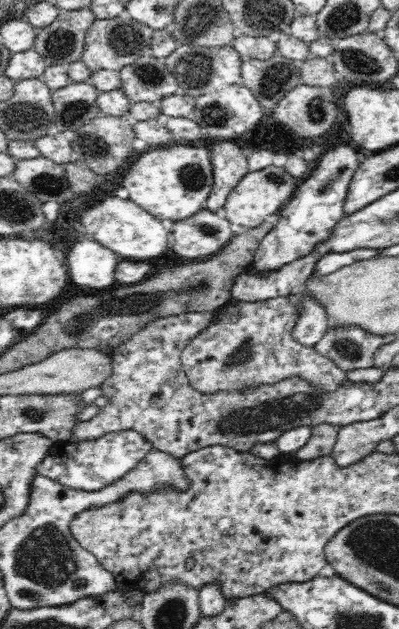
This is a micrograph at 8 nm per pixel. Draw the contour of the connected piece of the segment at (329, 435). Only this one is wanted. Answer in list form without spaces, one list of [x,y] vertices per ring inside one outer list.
[[[327,423],[312,427],[309,440],[296,450],[294,458],[307,461],[329,455],[337,440],[338,432],[339,427]]]

